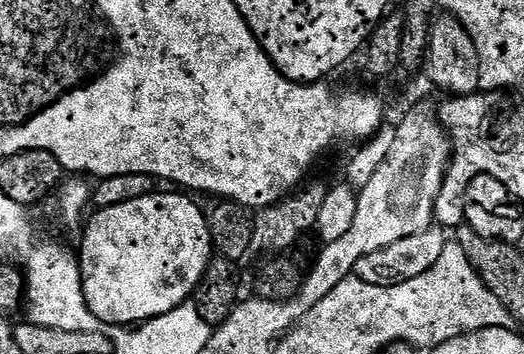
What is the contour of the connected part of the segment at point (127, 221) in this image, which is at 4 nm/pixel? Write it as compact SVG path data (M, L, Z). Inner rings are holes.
M172 189L164 190L168 191L161 190L146 197L138 197L138 201L99 208L95 212L97 215L83 224L84 240L78 250L82 289L88 311L94 313L101 324L139 325L189 302L206 273L208 262L214 257L207 214L203 210L200 212L199 205L187 199L192 198L187 194Z

